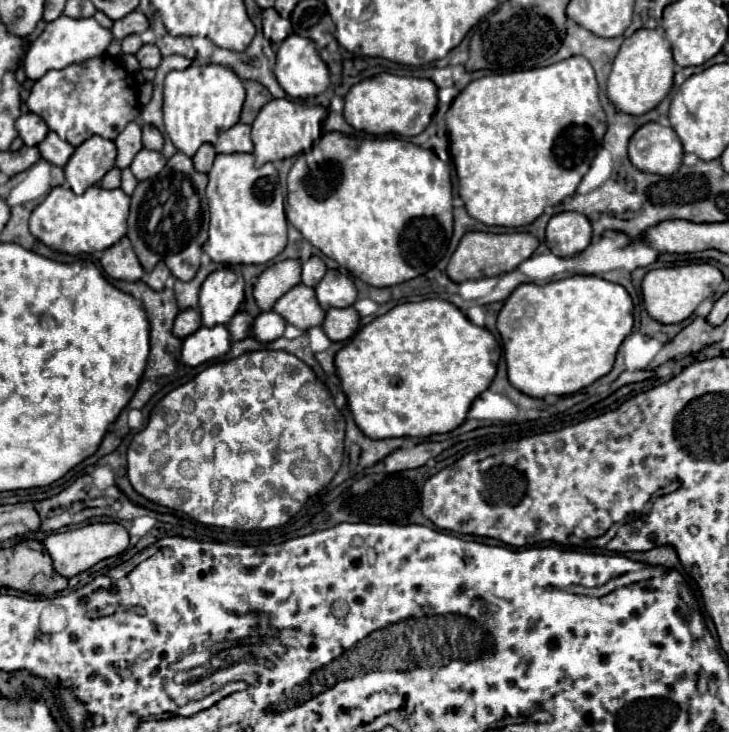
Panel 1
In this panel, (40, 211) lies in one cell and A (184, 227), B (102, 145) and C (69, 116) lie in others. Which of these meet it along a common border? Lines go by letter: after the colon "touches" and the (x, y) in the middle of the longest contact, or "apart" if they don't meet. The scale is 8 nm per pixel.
A: touches (128, 214)
B: touches (74, 191)
C: apart

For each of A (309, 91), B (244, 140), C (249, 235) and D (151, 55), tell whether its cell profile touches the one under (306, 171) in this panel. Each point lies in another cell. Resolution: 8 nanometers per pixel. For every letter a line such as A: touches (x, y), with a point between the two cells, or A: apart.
A: apart
B: apart
C: touches (285, 214)
D: apart

